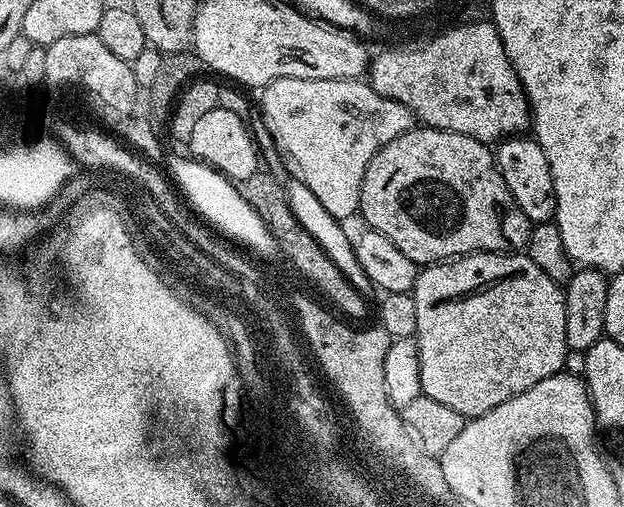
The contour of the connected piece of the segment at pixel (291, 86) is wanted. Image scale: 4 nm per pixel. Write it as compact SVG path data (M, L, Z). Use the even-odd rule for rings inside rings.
M276 78L271 84L261 89L262 120L268 126L268 134L278 147L282 159L282 168L292 174L328 210L338 221L346 222L350 215L359 211L360 190L364 182L364 170L368 170L368 162L392 138L401 132L415 127L414 114L400 102L392 98L384 98L365 79L357 80L313 80L312 78Z

